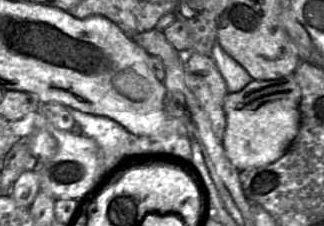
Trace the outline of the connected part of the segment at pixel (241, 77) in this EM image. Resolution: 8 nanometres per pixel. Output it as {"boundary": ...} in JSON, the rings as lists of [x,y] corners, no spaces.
{"boundary":[[[217,41],[210,56],[225,81],[228,93],[239,92],[253,81],[249,73],[230,57]]]}

